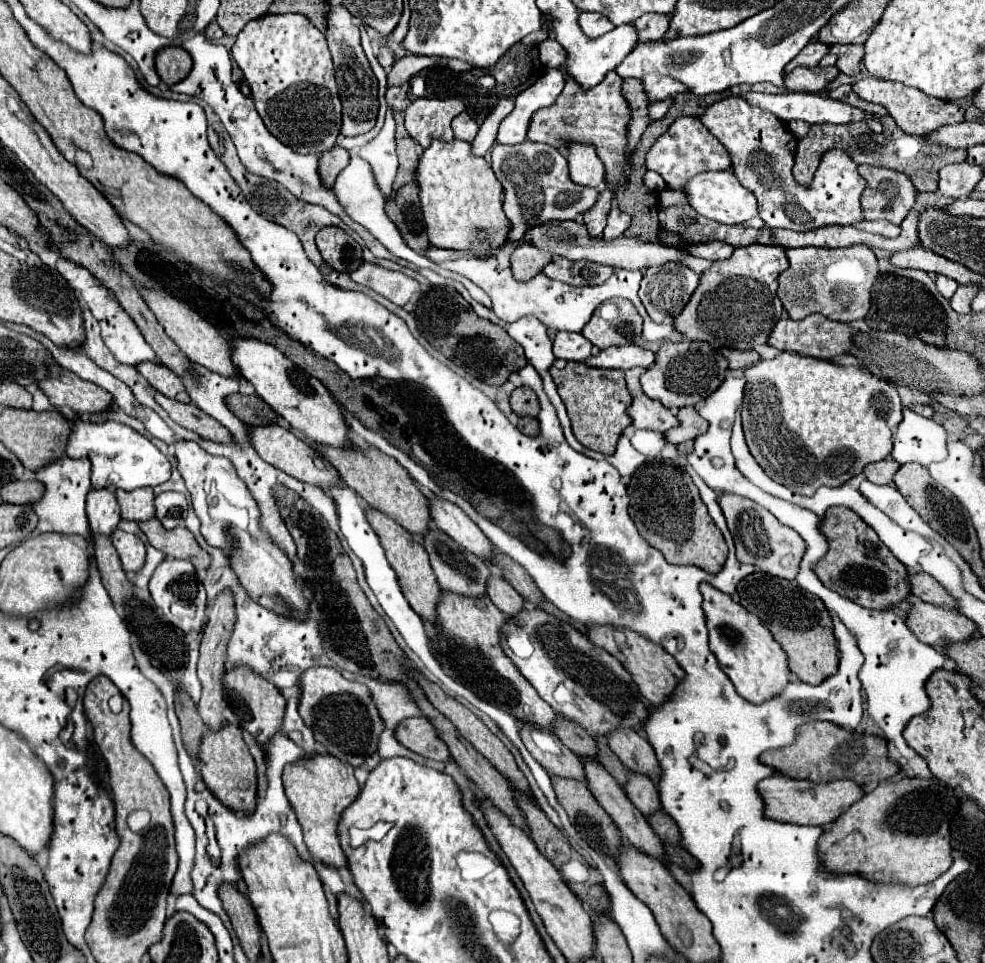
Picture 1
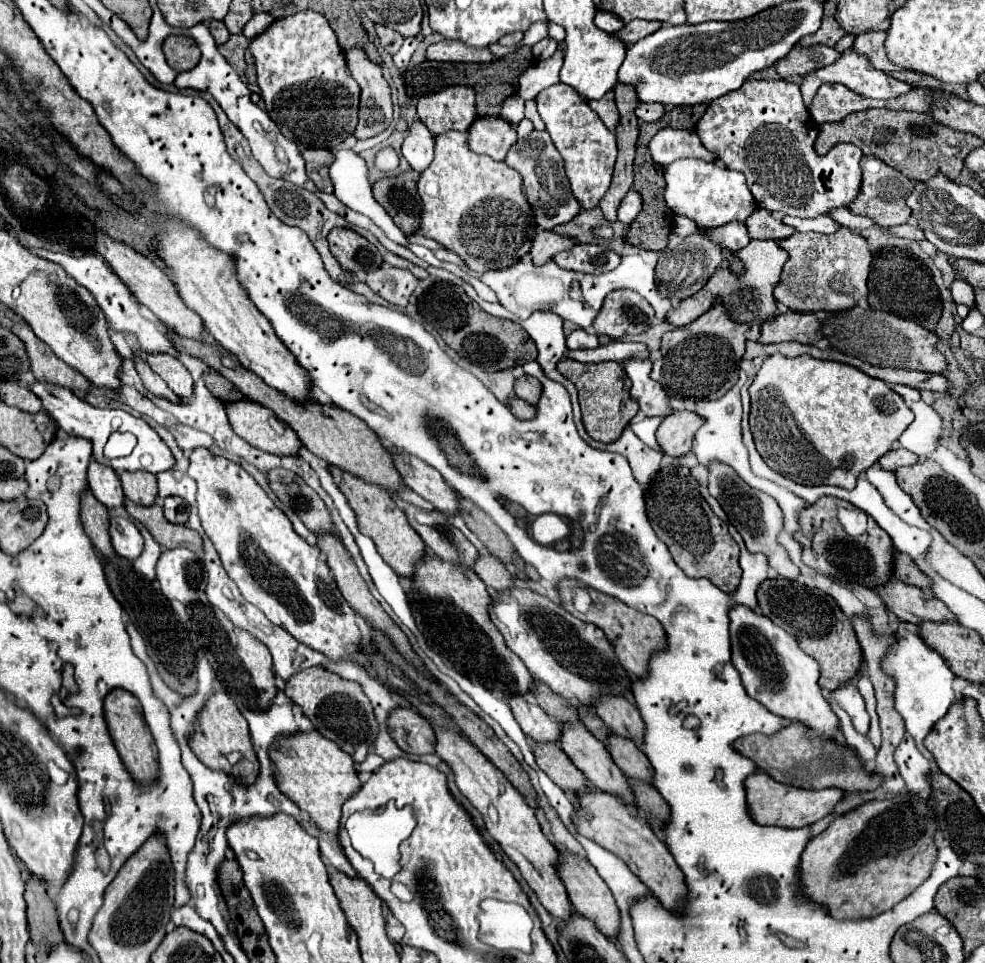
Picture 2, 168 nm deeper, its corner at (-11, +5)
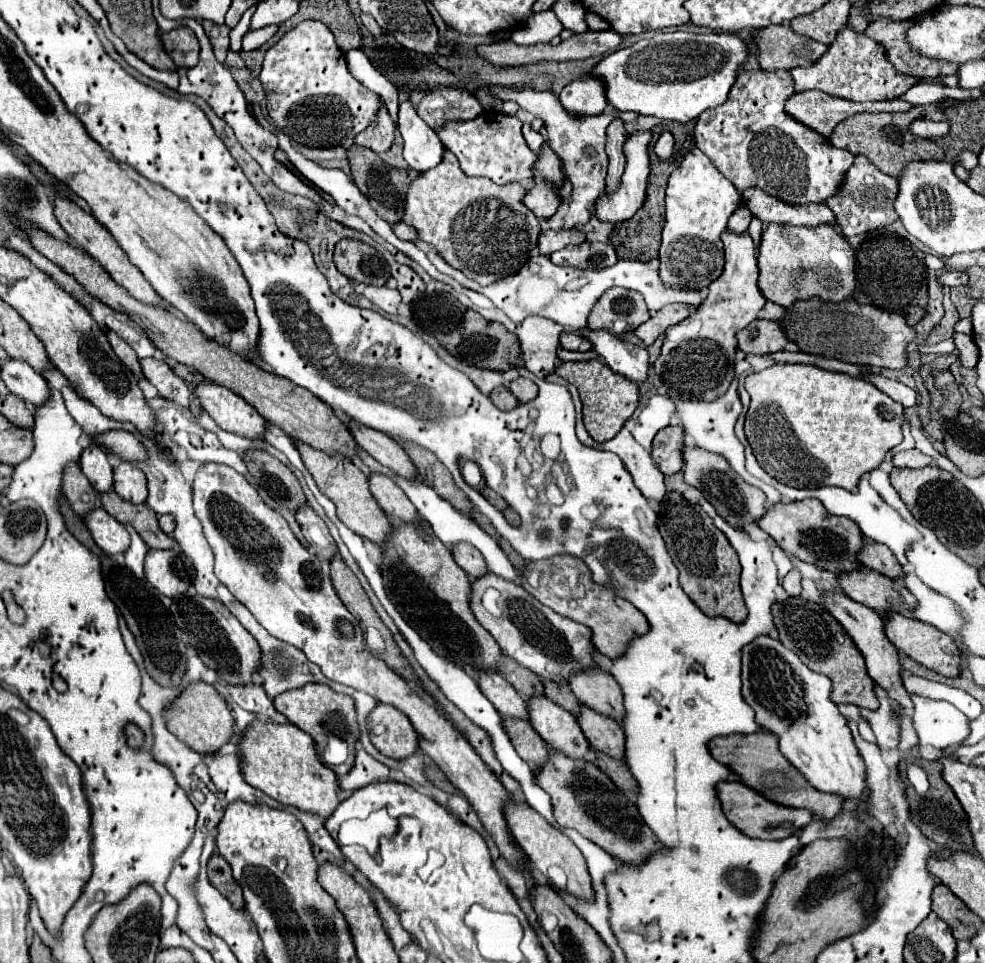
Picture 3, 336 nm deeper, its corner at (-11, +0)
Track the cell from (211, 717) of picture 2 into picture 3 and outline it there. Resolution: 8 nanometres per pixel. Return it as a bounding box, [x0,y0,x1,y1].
[167,682,235,754]

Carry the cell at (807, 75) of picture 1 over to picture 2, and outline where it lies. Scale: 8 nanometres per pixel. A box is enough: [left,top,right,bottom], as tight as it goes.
[775,45,841,79]

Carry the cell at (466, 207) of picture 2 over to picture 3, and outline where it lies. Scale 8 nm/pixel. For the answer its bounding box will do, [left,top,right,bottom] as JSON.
[403,150,539,286]

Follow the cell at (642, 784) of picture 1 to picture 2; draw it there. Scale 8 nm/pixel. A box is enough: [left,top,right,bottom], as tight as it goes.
[607,733,653,783]

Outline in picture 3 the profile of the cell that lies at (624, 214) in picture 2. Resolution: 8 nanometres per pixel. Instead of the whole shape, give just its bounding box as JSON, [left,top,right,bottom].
[595,132,651,224]

